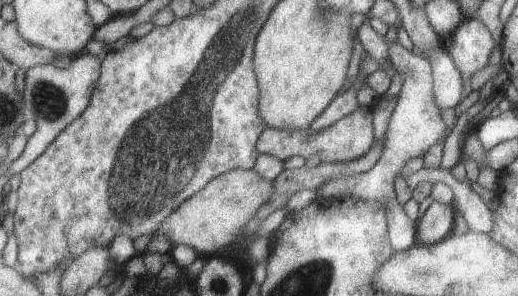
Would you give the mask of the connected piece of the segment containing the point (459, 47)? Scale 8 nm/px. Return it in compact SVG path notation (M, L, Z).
M481 19L464 20L453 32L448 54L453 58L460 74L463 74L465 86L469 84L471 74L489 64L495 46L497 42Z

